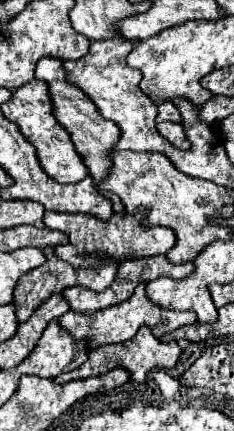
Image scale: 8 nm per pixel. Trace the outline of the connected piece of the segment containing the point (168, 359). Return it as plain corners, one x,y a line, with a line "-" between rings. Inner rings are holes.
141,327
137,331
137,335
125,343
117,343
117,345
101,345
93,351
89,351
89,359
75,371
69,371
69,373
63,373
59,377
55,377
53,381
55,383
69,383
69,381
75,381
75,379
87,379
87,377
97,377
97,375
103,375
105,371
111,371
111,369
125,369
129,371
131,375
131,381
135,383
145,383
149,379
149,373
153,369
173,369
181,357
181,347
171,341
167,345
159,343
159,339
153,337
153,333
149,331
149,327

